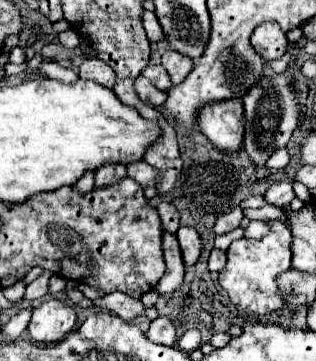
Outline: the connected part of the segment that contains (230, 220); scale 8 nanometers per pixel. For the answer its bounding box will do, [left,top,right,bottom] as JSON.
[213,207,243,235]

